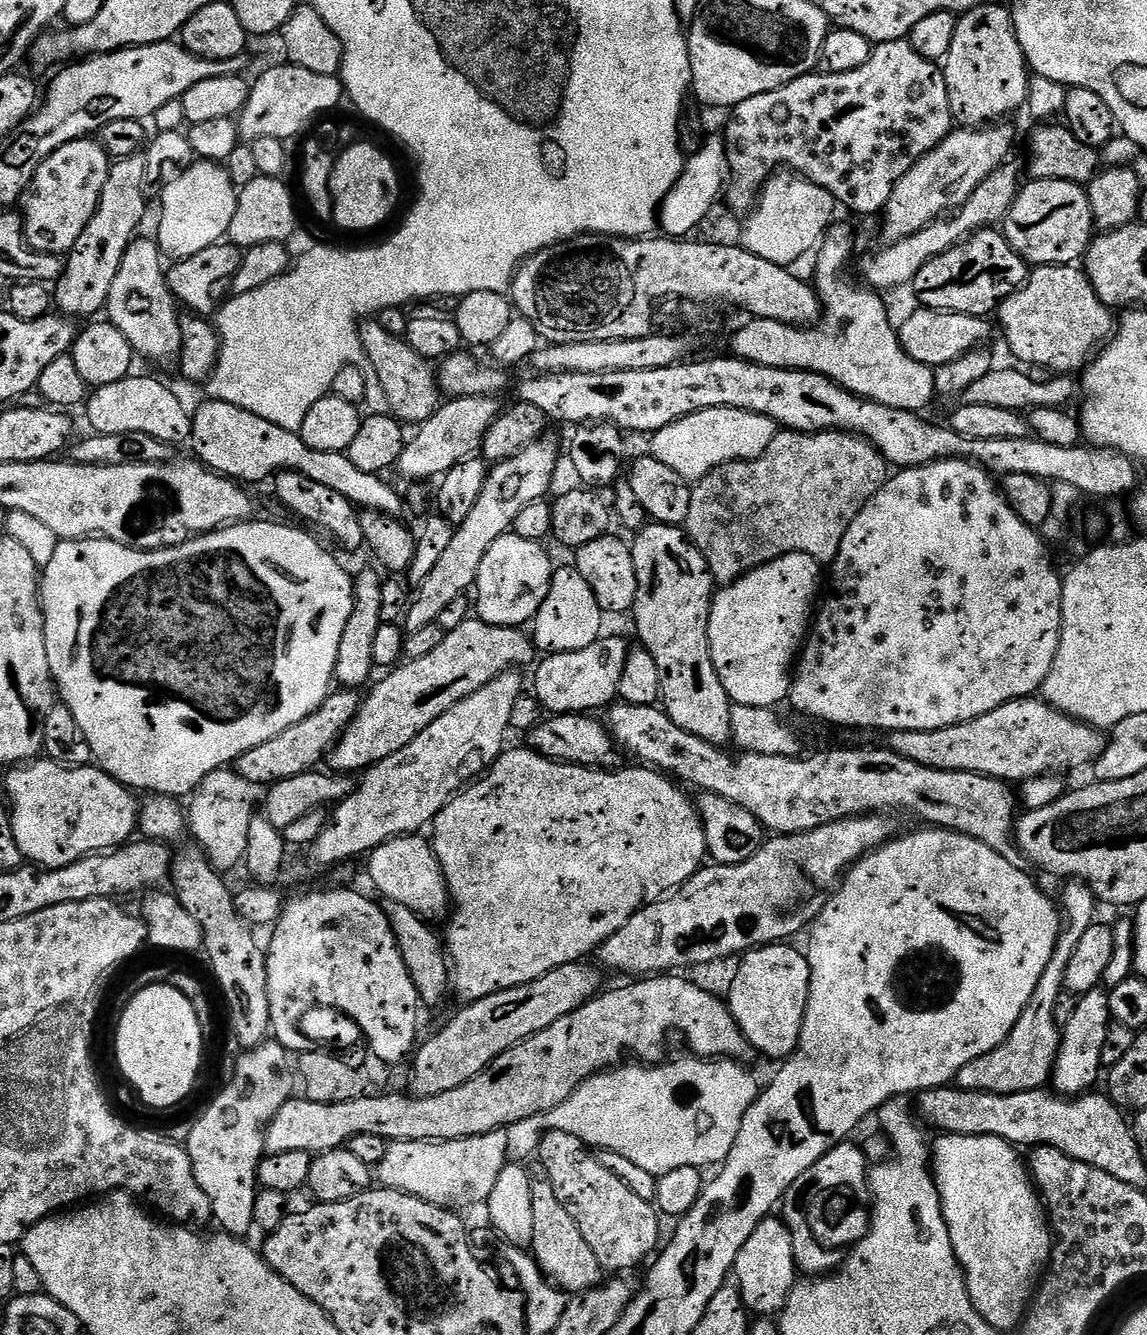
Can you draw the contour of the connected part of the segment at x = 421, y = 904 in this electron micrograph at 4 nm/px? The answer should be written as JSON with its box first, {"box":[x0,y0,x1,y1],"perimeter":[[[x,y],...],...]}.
{"box":[366,834,450,921],"perimeter":[[[420,834],[396,836],[375,848],[366,860],[368,876],[372,879],[373,886],[385,896],[385,901],[406,906],[406,910],[414,910],[414,914],[423,920],[443,921],[450,912],[448,883],[431,843],[422,837]]]}

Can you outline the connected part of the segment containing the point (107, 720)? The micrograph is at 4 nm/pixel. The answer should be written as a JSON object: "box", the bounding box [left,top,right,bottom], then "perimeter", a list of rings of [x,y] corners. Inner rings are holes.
{"box":[40,518,354,797],"perimeter":[[[253,518],[242,524],[229,524],[223,528],[217,528],[215,532],[206,532],[187,540],[185,544],[179,544],[173,548],[160,548],[157,552],[142,552],[138,548],[127,548],[113,540],[103,538],[85,538],[82,540],[60,540],[54,550],[54,558],[50,558],[48,564],[43,565],[40,581],[40,608],[44,612],[44,637],[46,638],[46,662],[50,662],[52,671],[52,683],[56,685],[59,699],[74,714],[82,734],[86,734],[86,742],[90,742],[92,759],[99,767],[108,772],[115,780],[129,790],[141,788],[144,794],[158,796],[187,797],[195,793],[196,787],[206,778],[208,772],[215,768],[231,765],[246,750],[254,750],[254,746],[262,746],[270,742],[270,738],[278,738],[282,730],[290,730],[298,722],[302,722],[314,710],[318,710],[324,704],[324,700],[333,691],[334,677],[336,675],[336,663],[338,662],[338,645],[342,642],[342,634],[346,634],[346,626],[350,622],[350,614],[354,610],[354,594],[352,593],[353,577],[311,536],[311,531],[303,527],[291,528],[288,524],[275,524],[272,520],[259,520]]]}

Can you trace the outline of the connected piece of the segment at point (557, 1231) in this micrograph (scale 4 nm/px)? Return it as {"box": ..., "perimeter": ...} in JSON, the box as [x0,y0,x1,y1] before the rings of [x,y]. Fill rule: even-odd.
{"box":[530,1166,606,1294],"perimeter":[[[543,1166],[533,1167],[531,1173],[530,1194],[534,1213],[534,1234],[530,1245],[532,1258],[551,1283],[569,1294],[596,1288],[605,1279],[606,1273],[600,1267],[598,1258],[594,1258],[594,1250],[590,1250],[586,1238],[582,1238],[582,1230],[578,1230],[578,1222],[574,1222],[566,1206],[558,1202],[558,1194],[554,1194],[550,1174],[546,1174]]]}

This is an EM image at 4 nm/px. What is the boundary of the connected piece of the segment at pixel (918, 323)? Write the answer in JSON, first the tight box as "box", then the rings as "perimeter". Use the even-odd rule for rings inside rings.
{"box":[898,306,993,370],"perimeter":[[[923,306],[917,309],[917,312],[910,313],[898,324],[900,345],[904,347],[906,354],[910,354],[910,358],[914,358],[914,362],[924,364],[933,370],[946,362],[954,362],[954,358],[962,358],[962,354],[987,345],[993,339],[992,328],[985,317],[939,312],[937,308]]]}

